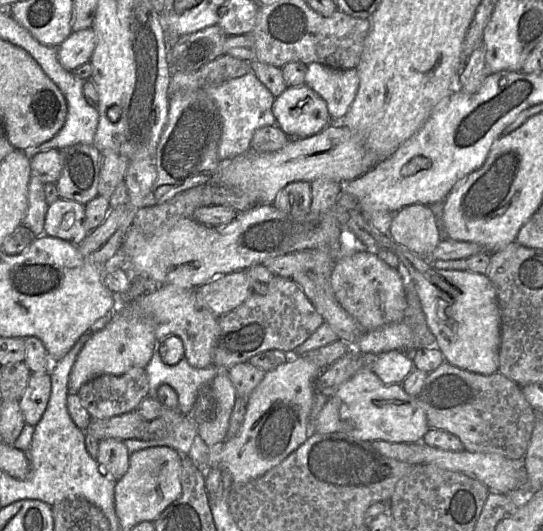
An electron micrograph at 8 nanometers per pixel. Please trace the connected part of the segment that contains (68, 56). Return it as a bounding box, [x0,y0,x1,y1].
[57,27,96,71]

